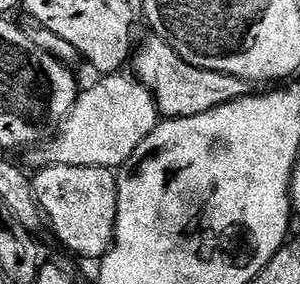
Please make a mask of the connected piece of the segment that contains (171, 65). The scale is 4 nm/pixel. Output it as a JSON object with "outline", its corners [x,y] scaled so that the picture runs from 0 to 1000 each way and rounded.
{"outline":[[[497,120],[480,141],[483,130],[437,201],[437,243],[443,239],[447,254],[440,264],[507,327],[527,398],[540,412],[570,423],[637,415],[717,373],[783,359],[783,345],[833,335],[833,285],[800,282],[770,261],[693,254],[663,232],[637,232],[553,141],[540,141],[533,123]]]}

